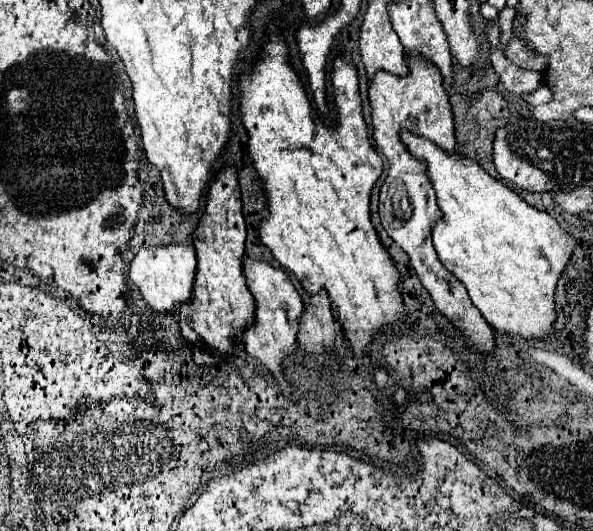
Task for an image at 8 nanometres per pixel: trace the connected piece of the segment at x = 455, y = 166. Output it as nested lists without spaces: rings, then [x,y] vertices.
[[[406,130],[400,132],[400,140],[414,158],[424,160],[426,174],[442,210],[442,218],[432,226],[432,240],[440,262],[466,286],[472,304],[494,330],[518,334],[522,338],[542,338],[556,320],[554,290],[572,256],[576,240],[556,222],[554,216],[532,208],[512,188],[484,172],[474,160],[458,154],[446,154],[432,140]]]

